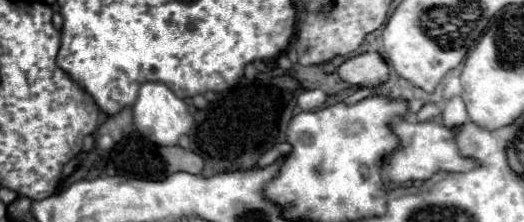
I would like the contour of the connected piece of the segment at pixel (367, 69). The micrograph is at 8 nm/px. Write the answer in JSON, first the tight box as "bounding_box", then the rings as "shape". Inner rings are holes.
{"bounding_box":[337,53,389,87],"shape":[[[361,53],[343,61],[337,69],[339,77],[349,85],[375,87],[387,83],[389,69],[379,53]]]}

